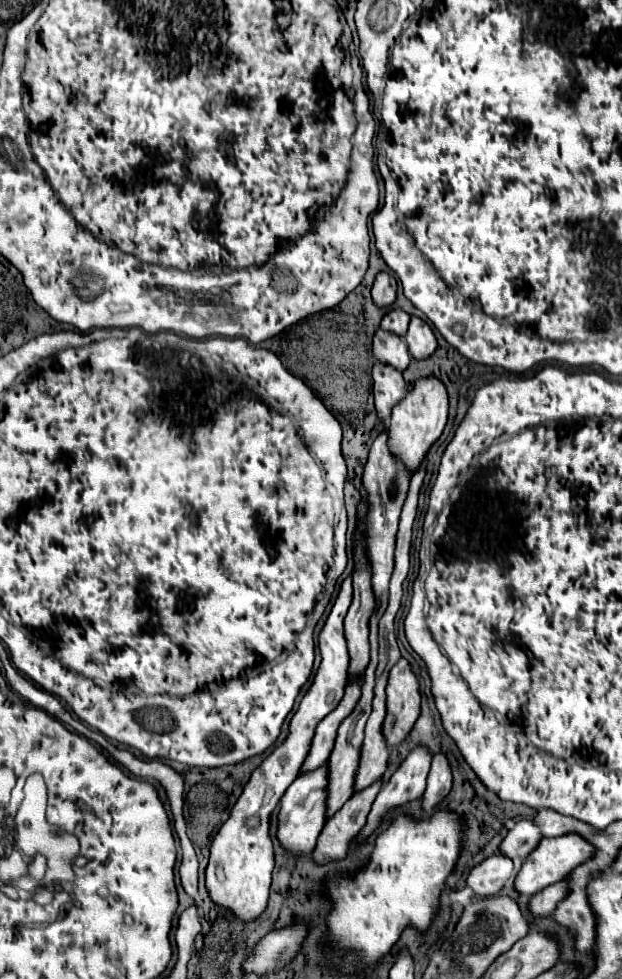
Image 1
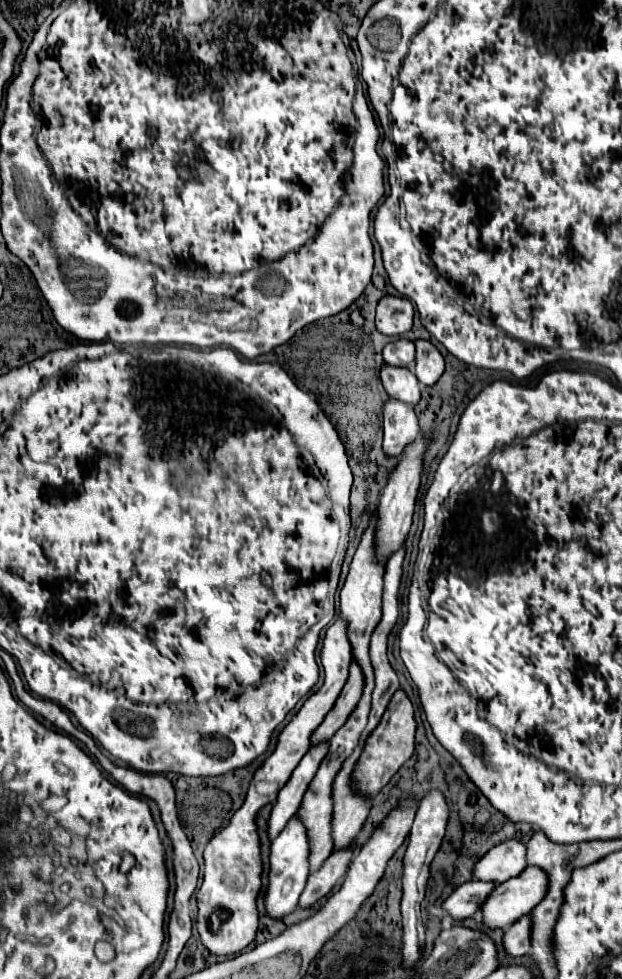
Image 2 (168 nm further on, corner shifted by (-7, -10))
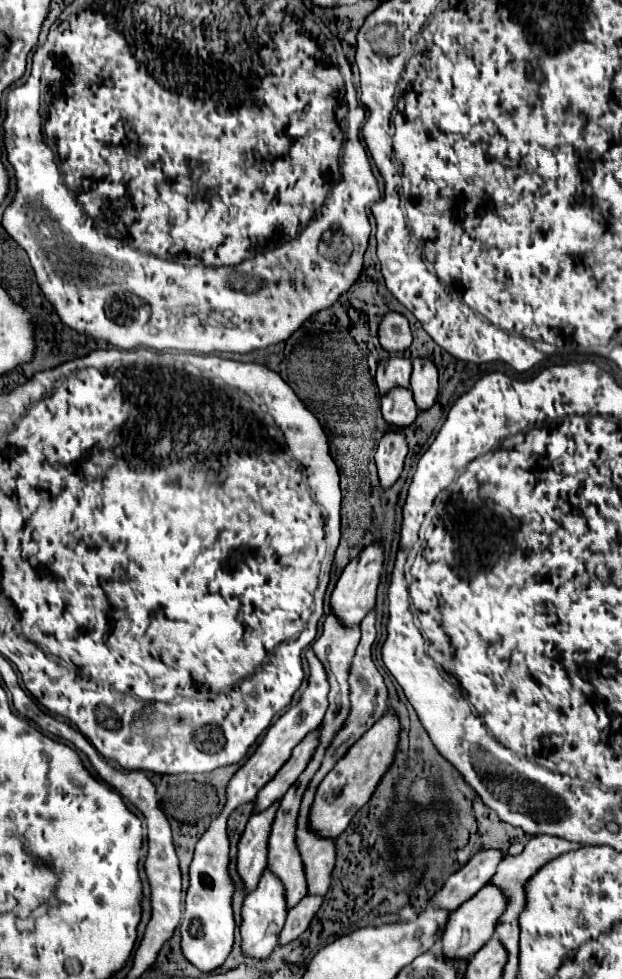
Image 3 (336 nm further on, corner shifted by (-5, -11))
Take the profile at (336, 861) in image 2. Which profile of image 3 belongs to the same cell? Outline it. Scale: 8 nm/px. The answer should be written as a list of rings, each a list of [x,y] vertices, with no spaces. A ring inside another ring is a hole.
[[[304,896],[294,908],[290,908],[284,930],[280,932],[280,942],[288,944],[290,940],[302,936],[310,924],[310,920],[318,912],[320,904],[322,904],[322,896]]]

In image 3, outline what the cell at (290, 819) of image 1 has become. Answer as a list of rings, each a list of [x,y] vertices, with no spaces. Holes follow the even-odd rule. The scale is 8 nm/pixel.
[[[264,870],[256,890],[252,890],[242,906],[242,948],[244,954],[250,958],[266,958],[280,942],[280,932],[284,928],[288,916],[288,906],[286,906],[286,888],[282,884],[282,880],[272,872],[272,870]]]

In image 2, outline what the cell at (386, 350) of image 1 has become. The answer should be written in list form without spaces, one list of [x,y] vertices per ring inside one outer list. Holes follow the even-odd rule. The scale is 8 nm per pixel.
[[[382,365],[380,379],[382,379],[382,385],[384,385],[390,399],[398,399],[398,401],[408,403],[412,407],[418,403],[420,383],[418,383],[416,375],[410,369]]]

